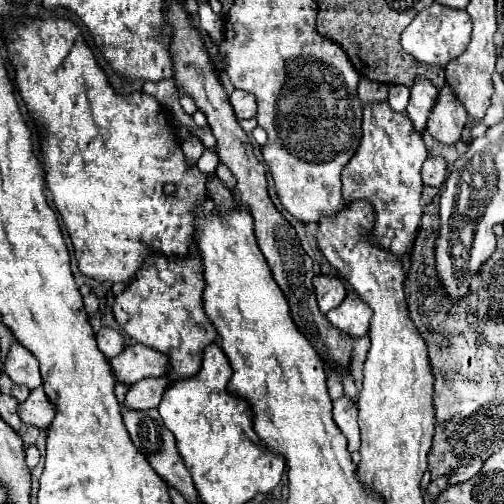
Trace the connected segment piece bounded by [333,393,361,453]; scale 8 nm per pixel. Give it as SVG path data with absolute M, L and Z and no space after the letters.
M345 393L337 401L333 401L333 419L343 431L343 435L347 437L349 451L351 453L359 451L361 439L359 439L359 425L357 425L357 405Z

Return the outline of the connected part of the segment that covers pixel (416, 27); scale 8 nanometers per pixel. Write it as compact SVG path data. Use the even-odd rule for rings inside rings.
M433 3L431 7L423 9L413 23L401 33L401 45L407 53L411 53L417 61L445 67L449 61L459 57L465 49L467 43L471 41L471 19L465 11L461 9L451 9Z

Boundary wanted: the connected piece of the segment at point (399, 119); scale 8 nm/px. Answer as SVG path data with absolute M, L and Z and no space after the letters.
M373 103L363 107L363 137L357 153L343 169L343 199L351 203L355 199L367 199L375 207L375 227L371 241L393 251L399 257L407 257L409 245L421 221L421 165L427 159L427 149L421 135L413 129L407 115L397 113L389 103Z

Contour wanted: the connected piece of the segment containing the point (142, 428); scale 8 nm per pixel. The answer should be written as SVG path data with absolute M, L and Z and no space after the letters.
M121 409L123 413L123 421L125 421L125 427L135 443L135 447L147 457L147 461L151 463L151 467L155 469L155 473L167 483L167 485L173 485L187 501L197 501L197 493L195 493L195 487L193 487L193 479L191 479L191 473L187 471L185 463L183 463L183 457L179 455L179 449L177 449L177 443L175 443L175 437L171 435L171 431L167 431L161 423L161 415L157 413L157 409L143 409L143 411L135 411L135 409Z

